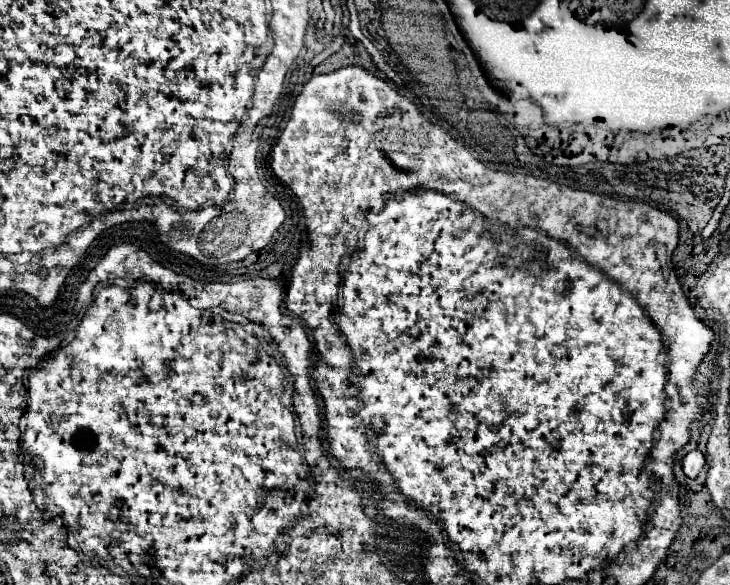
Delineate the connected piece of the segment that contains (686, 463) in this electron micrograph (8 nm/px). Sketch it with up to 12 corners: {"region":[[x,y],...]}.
{"region":[[690,451],[682,459],[682,469],[696,479],[704,467],[704,455]]}

